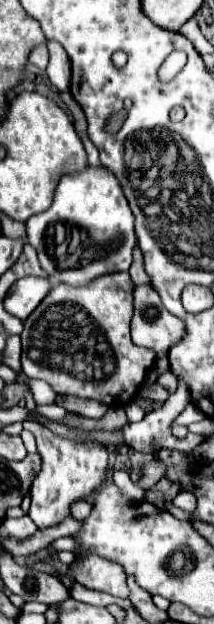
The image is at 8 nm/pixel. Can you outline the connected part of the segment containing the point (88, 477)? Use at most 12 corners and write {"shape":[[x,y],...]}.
{"shape":[[23,424],[45,460],[31,486],[39,530],[107,480],[107,448]]}

